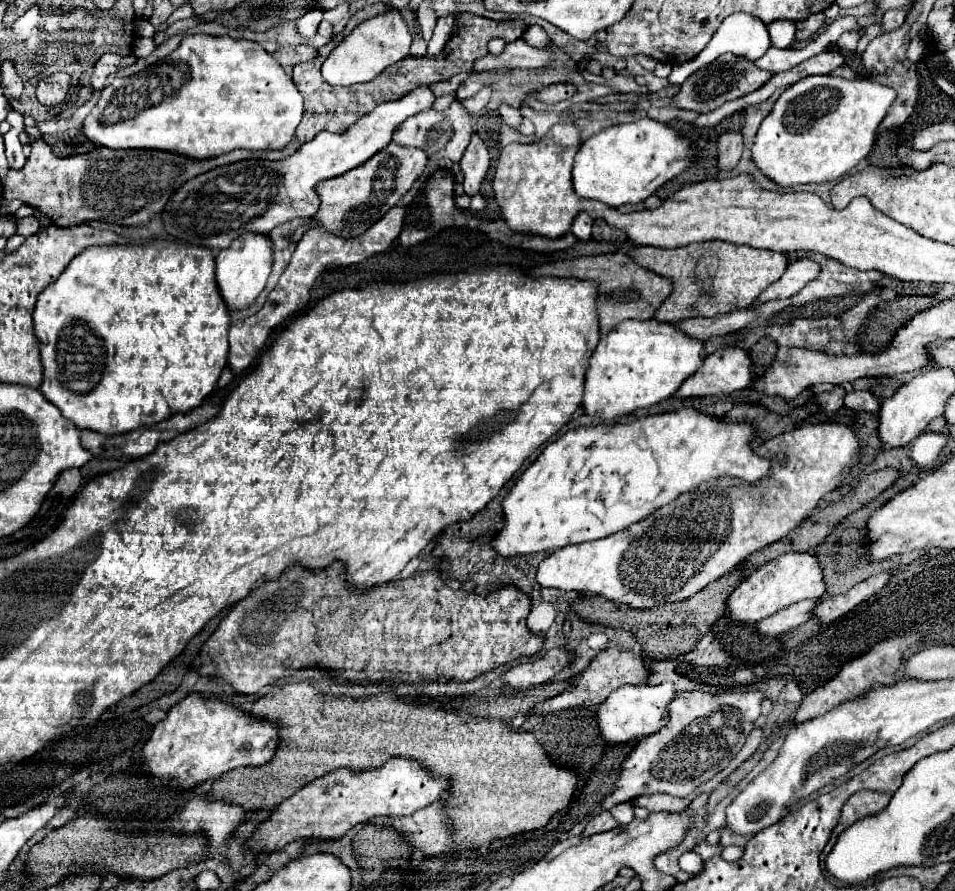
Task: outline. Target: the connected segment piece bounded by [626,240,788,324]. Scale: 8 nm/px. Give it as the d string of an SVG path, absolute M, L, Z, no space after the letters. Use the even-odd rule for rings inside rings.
M720 240L690 244L674 250L640 246L626 254L638 266L648 268L654 274L672 280L672 294L662 302L660 310L654 314L658 322L670 322L670 324L694 316L718 316L718 314L728 314L730 310L744 310L752 306L760 296L760 292L764 292L772 282L776 282L788 266L788 258L782 252L756 250L750 246L738 246ZM710 264L716 264L712 286L710 286Z

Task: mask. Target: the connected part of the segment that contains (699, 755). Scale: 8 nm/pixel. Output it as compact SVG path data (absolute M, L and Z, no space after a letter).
M700 690L678 692L668 706L668 724L658 730L658 734L638 740L624 756L618 780L614 782L614 792L602 800L602 810L654 792L686 798L696 786L724 770L740 752L760 716L762 700L764 694L760 690L724 690L718 694Z

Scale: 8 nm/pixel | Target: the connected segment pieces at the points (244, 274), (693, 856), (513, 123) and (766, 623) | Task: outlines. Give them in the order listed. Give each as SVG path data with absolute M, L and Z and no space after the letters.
M242 234L226 250L220 250L216 256L216 284L218 292L230 312L248 308L258 294L264 290L266 280L272 268L272 242L262 234Z
M686 852L680 856L680 870L686 874L698 874L704 866L704 860L696 852Z
M502 104L498 112L500 112L502 120L504 120L510 128L514 128L514 130L518 132L518 126L522 124L522 114L520 114L520 110L518 110L518 108L512 108L512 106L508 106L508 104Z
M806 600L806 602L798 602L794 606L788 606L786 610L780 610L778 614L756 622L754 630L756 630L756 634L760 634L764 638L774 638L788 630L794 630L796 626L804 624L810 618L810 610L816 606L816 602L818 600Z

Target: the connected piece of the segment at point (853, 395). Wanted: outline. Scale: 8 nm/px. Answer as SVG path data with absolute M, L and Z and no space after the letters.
M848 392L844 396L844 406L850 410L862 410L862 412L878 412L880 400L874 398L870 392Z

